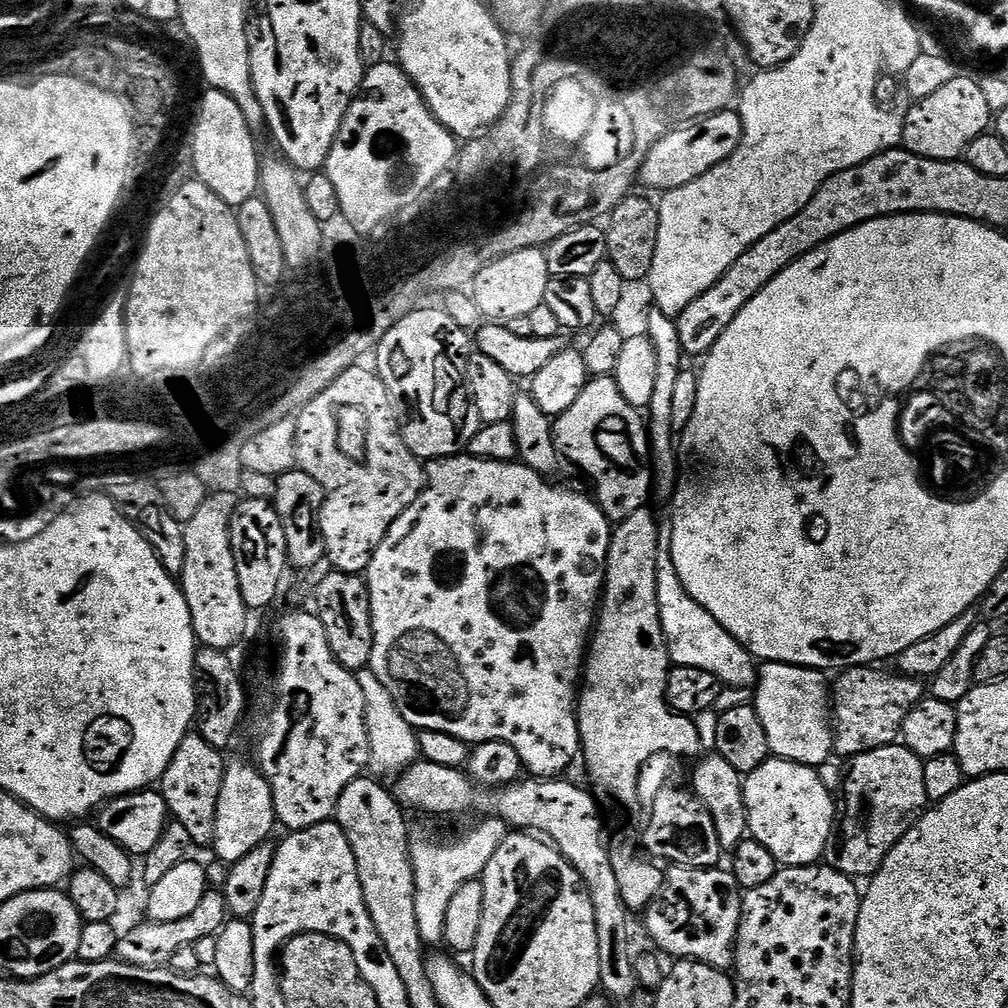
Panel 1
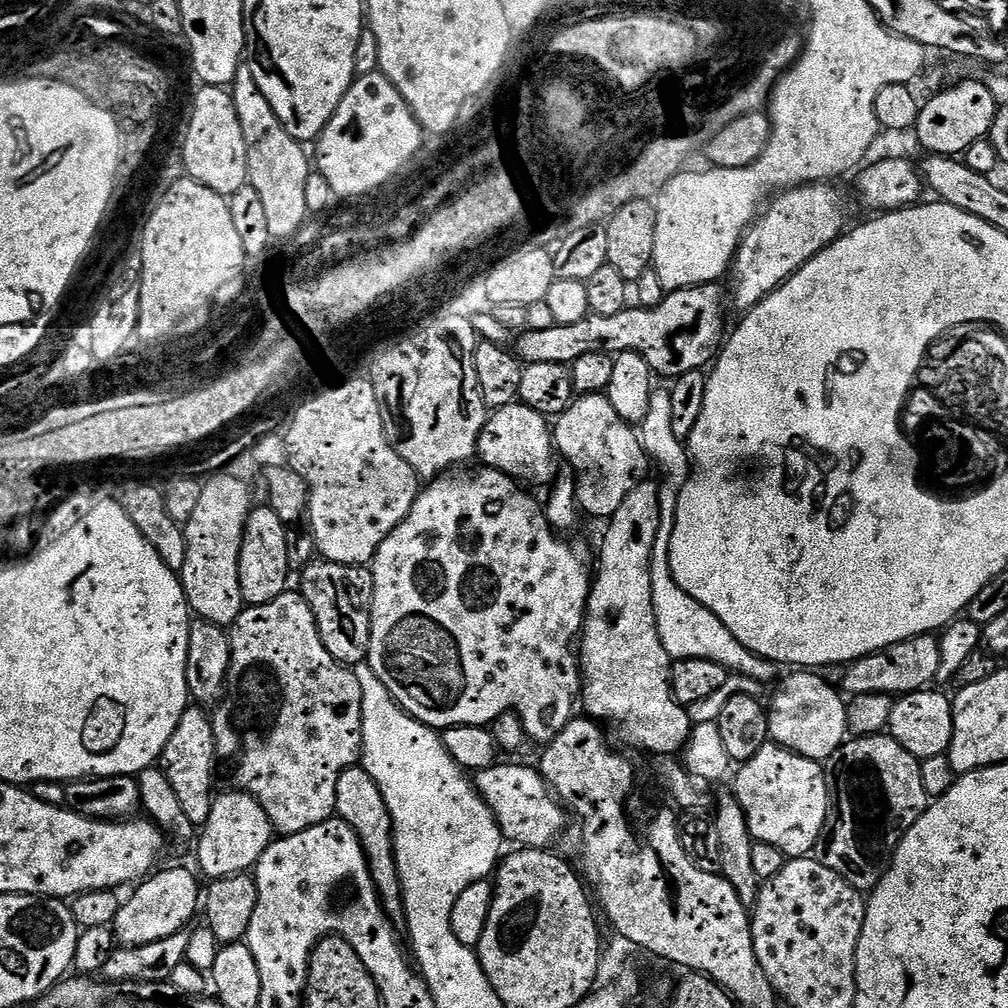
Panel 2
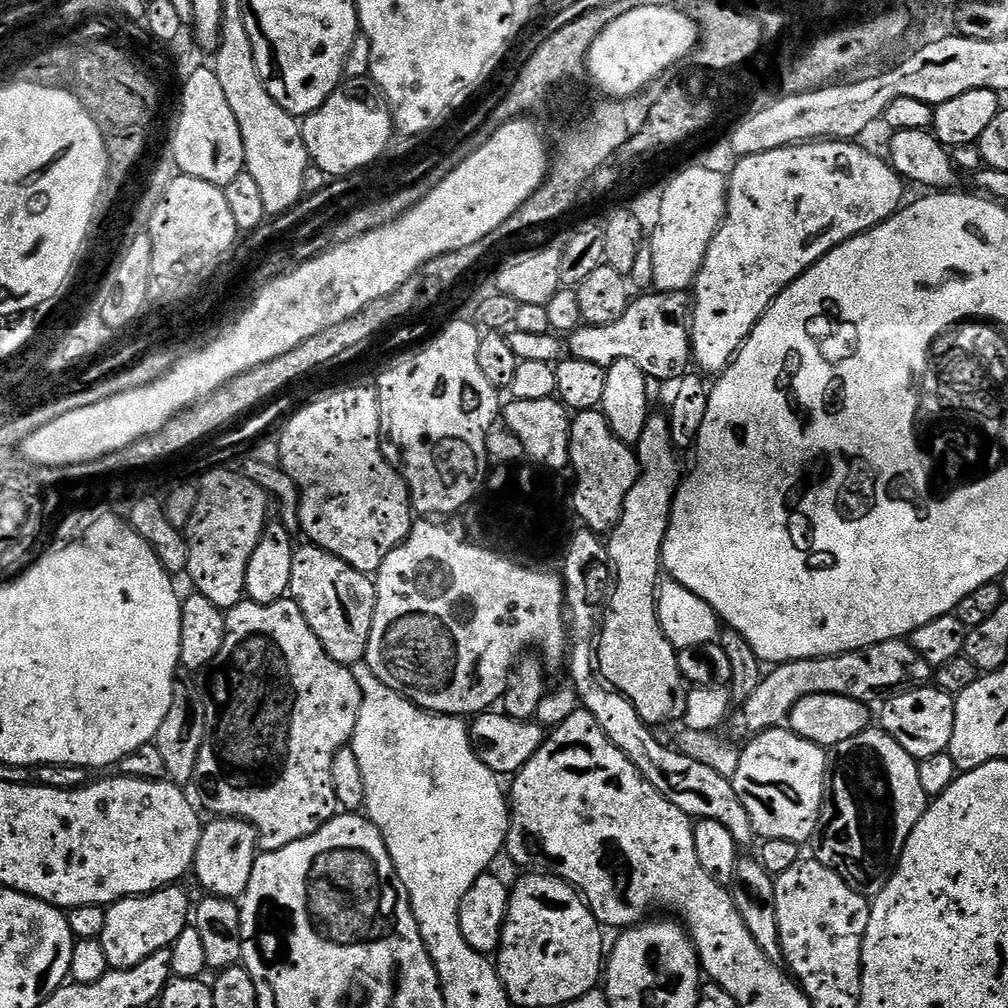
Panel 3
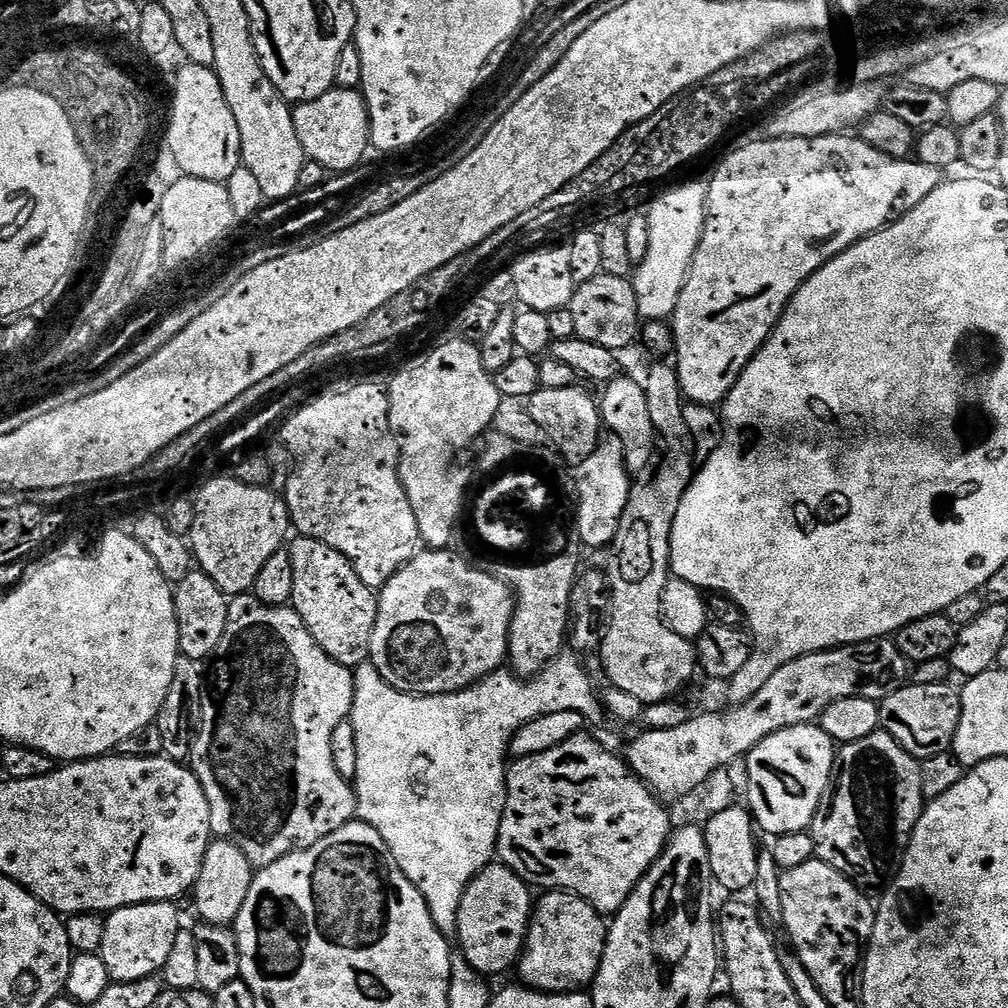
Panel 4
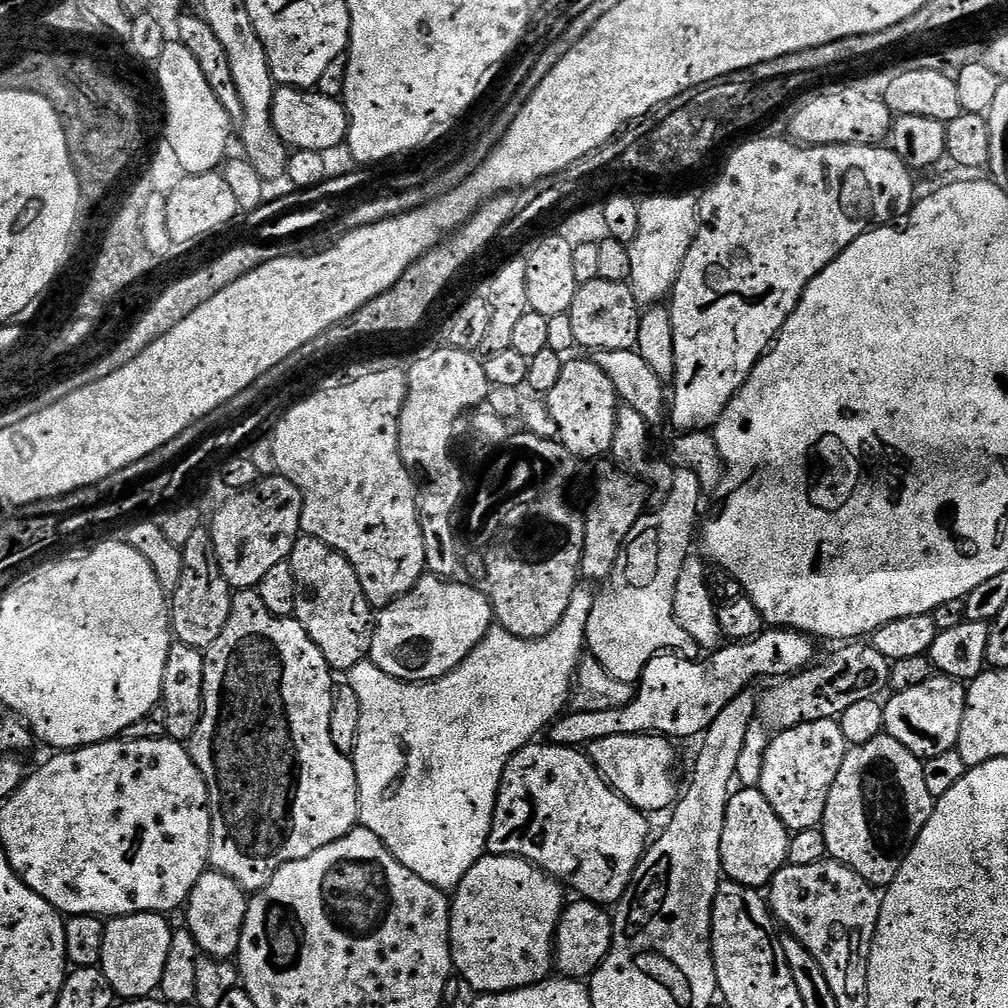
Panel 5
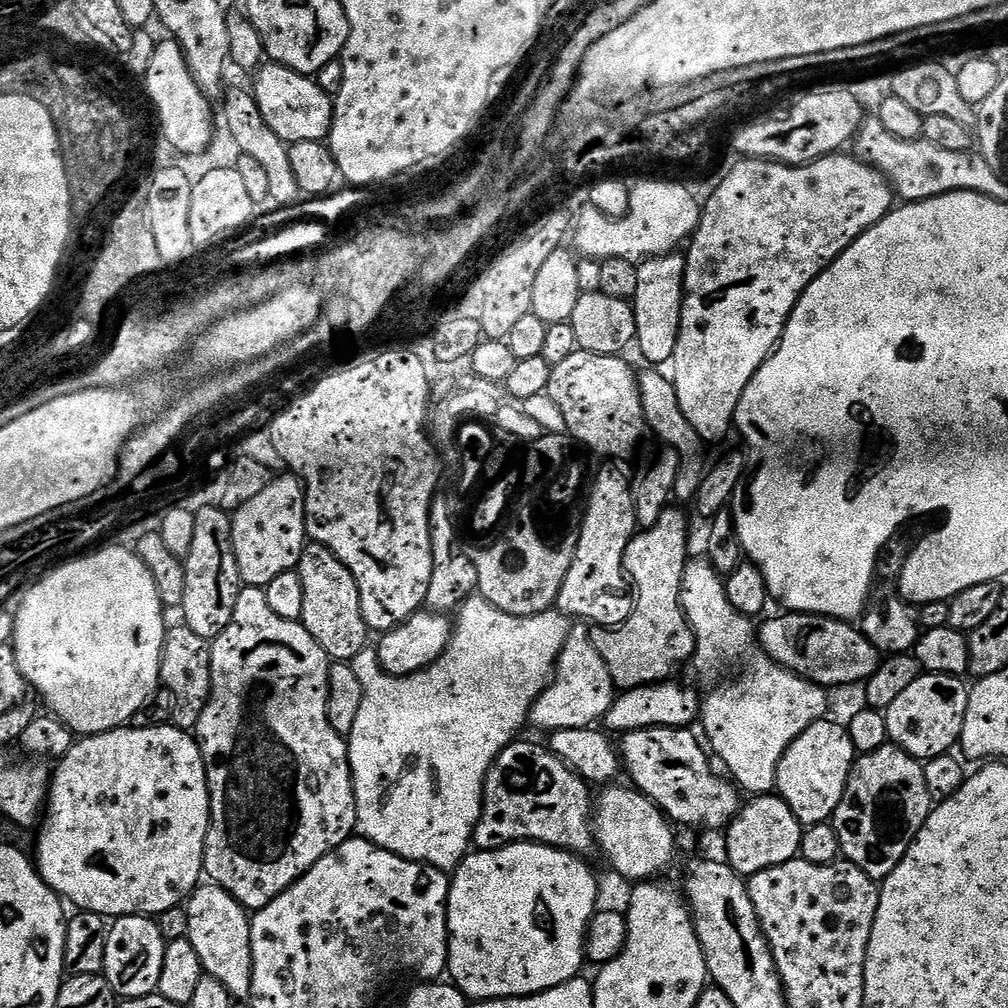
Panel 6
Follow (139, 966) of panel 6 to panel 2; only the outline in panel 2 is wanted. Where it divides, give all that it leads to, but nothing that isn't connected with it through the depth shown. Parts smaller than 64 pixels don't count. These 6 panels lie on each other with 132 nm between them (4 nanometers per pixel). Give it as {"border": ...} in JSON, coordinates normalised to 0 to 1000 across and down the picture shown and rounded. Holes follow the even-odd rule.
{"border":[[[167,861],[164,865],[158,865],[136,876],[135,886],[120,896],[113,918],[116,934],[120,938],[136,940],[161,931],[169,931],[169,927],[174,925],[182,925],[187,919],[183,917],[188,916],[190,908],[199,900],[200,877],[198,881],[193,864],[190,866],[187,861]]]}

